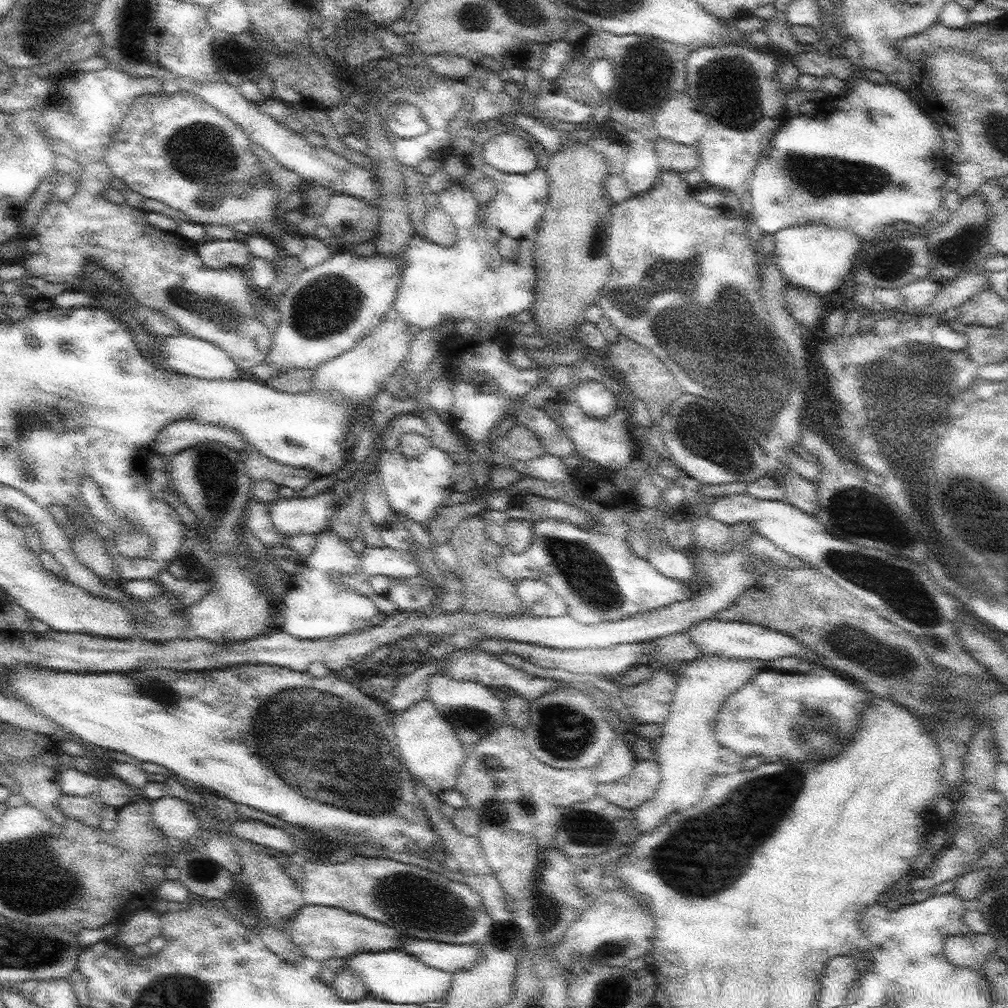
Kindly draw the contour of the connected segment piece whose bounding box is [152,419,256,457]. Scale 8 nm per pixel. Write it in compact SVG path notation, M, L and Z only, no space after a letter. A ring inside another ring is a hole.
M181 419L160 430L158 437L153 442L152 451L174 457L182 450L214 441L221 442L227 448L232 448L237 452L247 453L256 450L233 429L191 419Z

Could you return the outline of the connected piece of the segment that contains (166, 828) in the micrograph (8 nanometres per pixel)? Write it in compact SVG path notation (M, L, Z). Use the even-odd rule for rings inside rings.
M168 795L152 800L150 811L155 825L168 838L199 843L201 825L193 805L182 798Z

